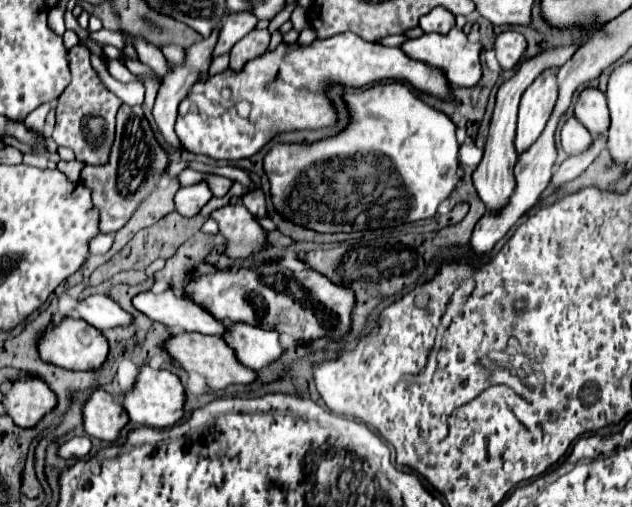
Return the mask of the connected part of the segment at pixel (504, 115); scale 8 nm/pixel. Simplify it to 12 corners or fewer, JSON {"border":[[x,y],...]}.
{"border":[[578,46],[524,58],[496,94],[472,182],[488,212],[514,192],[516,114],[524,90]]}

